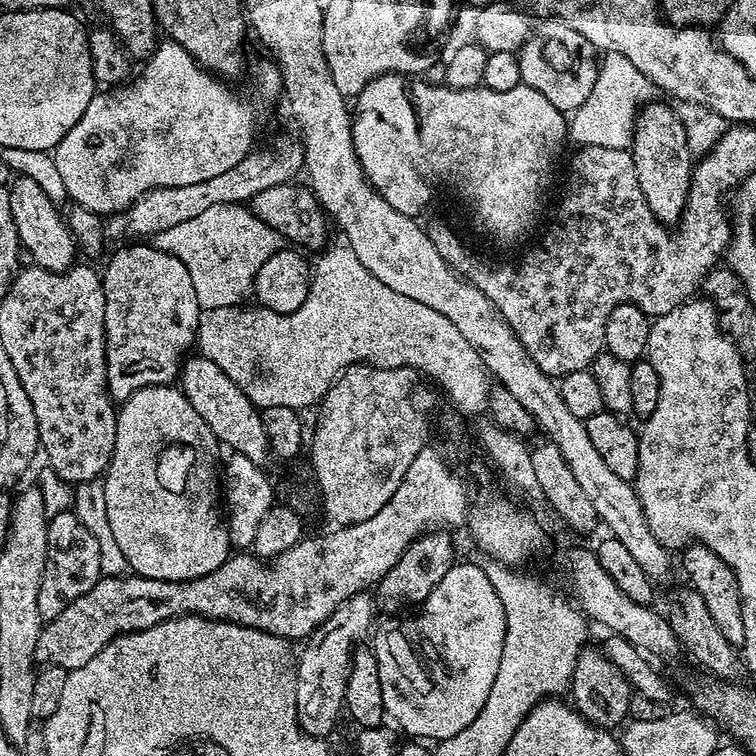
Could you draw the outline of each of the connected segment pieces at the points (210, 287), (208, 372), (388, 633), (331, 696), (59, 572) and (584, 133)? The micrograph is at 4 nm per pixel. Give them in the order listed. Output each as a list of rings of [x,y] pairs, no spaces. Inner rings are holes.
[[[224,204],[210,206],[201,214],[180,222],[177,226],[167,227],[154,236],[156,248],[164,253],[170,253],[179,259],[190,272],[190,280],[194,283],[196,300],[201,309],[214,309],[239,305],[248,292],[253,289],[254,279],[262,262],[279,251],[280,240],[272,228],[257,218],[249,207],[239,204]]]
[[[199,354],[189,355],[181,364],[178,377],[181,392],[208,426],[221,445],[237,456],[250,458],[250,462],[264,466],[270,460],[266,428],[261,409],[252,404],[244,389],[235,384],[214,362]]]
[[[456,562],[450,570],[446,570],[446,574],[442,574],[434,590],[430,590],[424,603],[415,612],[416,616],[393,628],[384,628],[377,634],[374,651],[378,664],[378,682],[382,688],[384,711],[397,729],[400,727],[412,735],[409,737],[424,742],[439,742],[454,738],[458,730],[466,730],[466,726],[474,722],[485,705],[500,661],[504,641],[504,611],[483,567],[479,563]]]
[[[360,591],[356,592],[350,598],[346,598],[346,602],[342,602],[338,607],[334,610],[332,614],[321,624],[318,625],[316,629],[310,633],[307,638],[303,641],[302,647],[304,649],[300,652],[300,657],[296,660],[296,688],[294,684],[294,703],[296,706],[296,721],[298,722],[298,726],[300,730],[308,736],[314,736],[317,738],[328,738],[331,737],[332,727],[336,724],[336,718],[339,716],[340,712],[342,714],[342,709],[344,708],[344,695],[346,694],[346,682],[348,681],[348,669],[351,667],[352,664],[352,653],[354,649],[361,643],[360,640],[363,638],[364,635],[368,632],[368,627],[372,624],[372,604],[374,608],[374,600],[371,595],[367,591]]]
[[[75,511],[60,512],[48,521],[48,556],[44,561],[44,576],[40,579],[41,593],[53,592],[67,602],[90,590],[101,579],[100,547],[96,537],[76,516]]]
[[[609,52],[599,61],[594,88],[582,106],[571,113],[566,132],[576,146],[606,146],[624,148],[629,143],[632,125],[638,109],[649,103],[652,84],[617,52]]]

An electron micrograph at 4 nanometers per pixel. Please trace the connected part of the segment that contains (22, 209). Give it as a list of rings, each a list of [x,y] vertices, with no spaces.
[[[23,174],[17,177],[13,184],[7,185],[7,189],[10,214],[14,218],[21,249],[32,255],[31,263],[35,267],[51,272],[65,272],[67,268],[73,267],[77,259],[75,256],[78,256],[78,245],[69,232],[67,223],[62,219],[61,213],[60,216],[56,213],[54,201],[46,196],[33,178]]]

